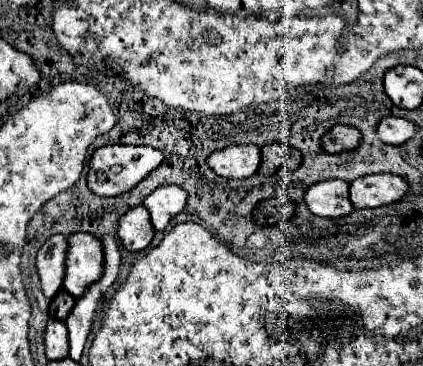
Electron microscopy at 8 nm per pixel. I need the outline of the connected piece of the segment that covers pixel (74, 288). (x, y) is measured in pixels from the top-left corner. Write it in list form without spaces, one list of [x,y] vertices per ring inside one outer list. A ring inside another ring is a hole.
[[[83,232],[71,234],[63,288],[71,296],[81,298],[87,286],[91,286],[91,282],[97,282],[101,278],[103,264],[105,264],[105,256],[103,256],[103,244],[99,238]]]

